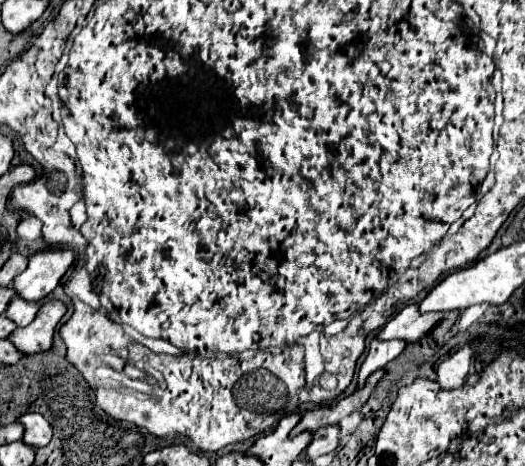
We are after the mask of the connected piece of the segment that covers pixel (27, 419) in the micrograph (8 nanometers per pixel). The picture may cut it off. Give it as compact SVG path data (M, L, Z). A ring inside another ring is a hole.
M25 413L17 421L23 423L25 427L25 435L23 435L25 445L39 449L51 441L51 425L41 413Z

